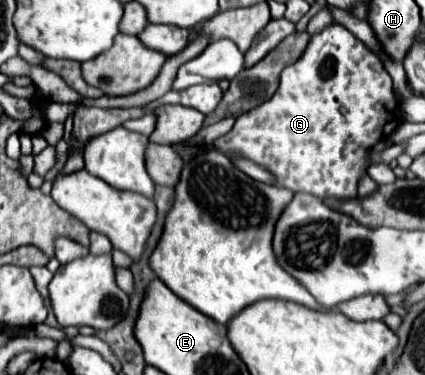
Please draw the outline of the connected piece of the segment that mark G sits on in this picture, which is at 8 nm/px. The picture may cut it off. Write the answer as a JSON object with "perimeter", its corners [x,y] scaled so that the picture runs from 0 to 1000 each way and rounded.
{"perimeter":[[[786,64],[739,91],[711,155],[664,192],[649,251],[607,288],[560,309],[546,347],[499,379],[499,389],[546,432],[574,421],[616,443],[645,469],[645,496],[720,512],[758,533],[814,528],[842,517],[842,485],[861,469],[880,384],[913,368],[946,325],[941,267],[927,256],[922,208],[894,155],[809,69]]]}

